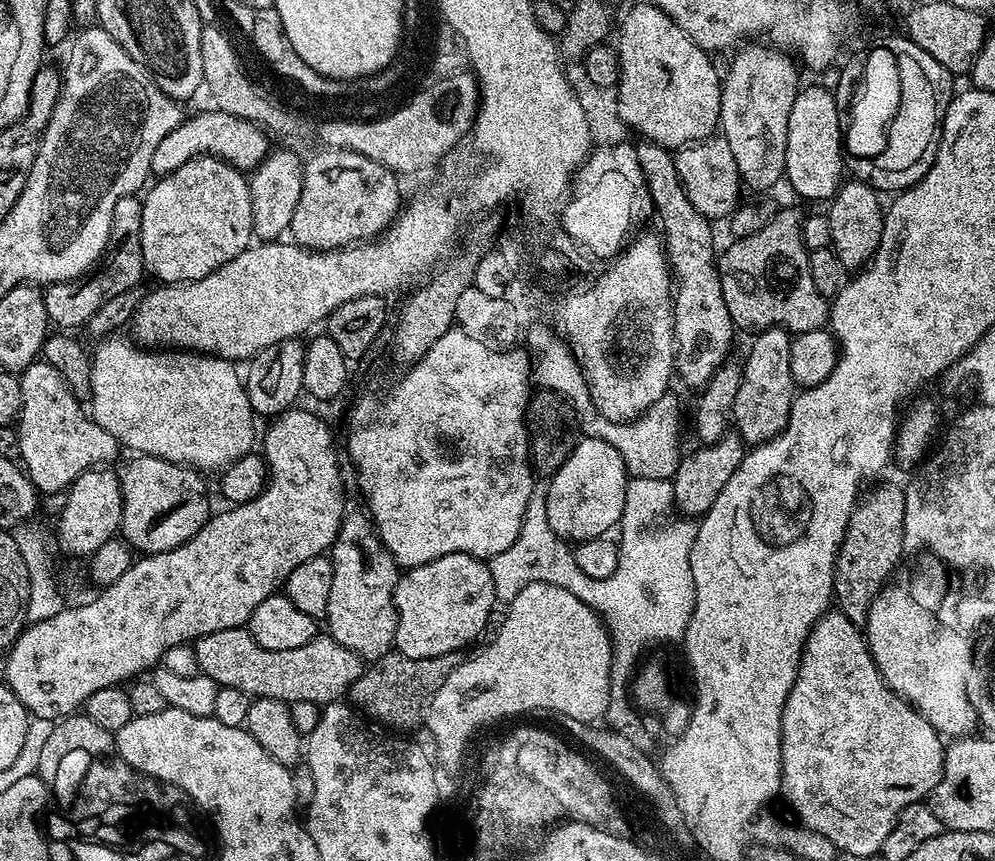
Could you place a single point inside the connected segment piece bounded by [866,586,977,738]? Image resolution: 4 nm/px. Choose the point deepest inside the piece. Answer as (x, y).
(928, 668)

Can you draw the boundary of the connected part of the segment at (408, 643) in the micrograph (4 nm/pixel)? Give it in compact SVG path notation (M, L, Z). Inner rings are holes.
M461 552L446 554L437 560L426 562L417 568L407 569L396 583L396 627L395 647L409 658L434 658L450 651L461 651L488 624L492 607L497 607L494 578L487 563L476 556Z

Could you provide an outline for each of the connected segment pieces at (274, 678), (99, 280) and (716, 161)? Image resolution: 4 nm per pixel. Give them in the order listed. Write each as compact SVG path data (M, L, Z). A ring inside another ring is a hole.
M247 627L230 630L214 630L214 634L206 634L195 641L196 664L201 673L209 676L220 688L233 688L253 698L274 698L283 700L289 705L308 702L323 706L335 704L349 695L349 688L366 669L366 664L358 653L340 645L337 640L327 634L318 634L306 646L298 646L294 650L266 650L266 646L258 646L248 633Z
M139 195L118 198L118 206L114 206L114 214L112 215L108 249L105 250L104 255L101 256L98 263L96 263L90 271L83 272L78 278L74 278L73 280L62 280L58 284L50 284L43 289L46 314L48 315L49 321L51 321L57 329L83 329L85 325L87 325L89 318L98 310L102 310L102 306L106 306L106 302L110 302L110 298L118 298L118 294L126 294L130 289L137 287L137 285L141 283L140 279L146 276L144 259L142 258L143 205L144 201Z
M713 134L707 140L698 140L681 148L675 153L678 178L682 178L682 186L686 190L686 198L694 202L694 210L706 219L719 222L730 217L741 203L740 188L742 181L738 162L734 162L734 154L730 154L730 146L723 135Z

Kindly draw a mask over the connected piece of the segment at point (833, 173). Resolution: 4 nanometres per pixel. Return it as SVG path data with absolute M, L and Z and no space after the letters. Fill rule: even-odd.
M818 85L801 87L790 110L786 130L786 166L784 175L794 186L799 199L831 201L836 195L846 172L846 152L842 147L842 116L837 97Z

